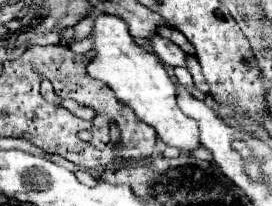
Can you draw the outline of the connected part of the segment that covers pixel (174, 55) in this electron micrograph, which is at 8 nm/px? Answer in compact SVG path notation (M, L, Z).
M154 35L154 37L148 39L148 43L152 45L154 55L156 55L162 63L172 65L172 67L184 67L184 65L186 65L184 51L182 51L178 45L174 45L172 41L168 41L168 39L160 37L160 35Z

